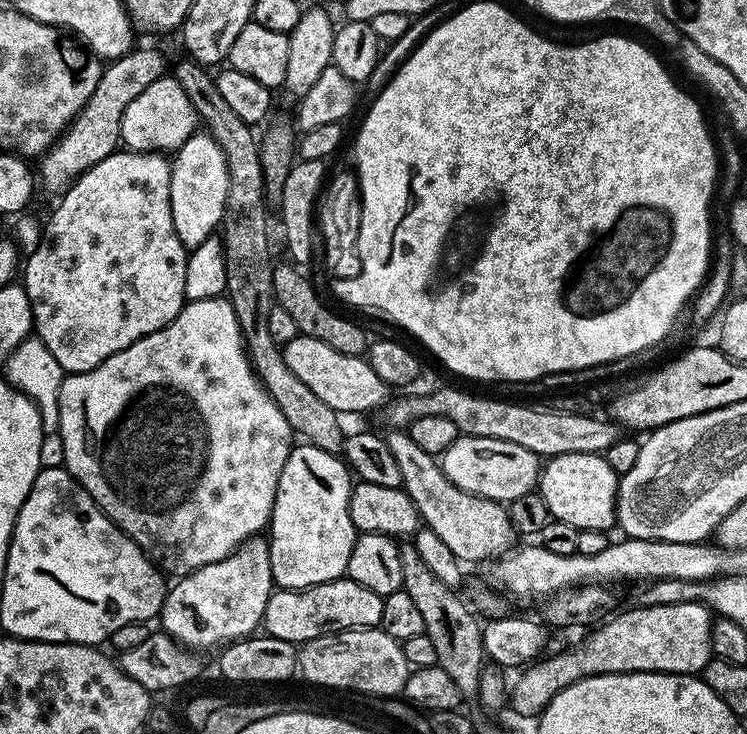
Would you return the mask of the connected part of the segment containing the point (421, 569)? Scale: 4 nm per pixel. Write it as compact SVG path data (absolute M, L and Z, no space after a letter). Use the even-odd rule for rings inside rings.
M415 543L400 544L402 558L403 591L417 603L418 611L423 618L425 636L430 638L434 650L437 651L436 664L450 675L458 686L461 699L470 702L476 700L478 682L485 663L484 643L481 634L483 627L472 614L473 609L464 604L455 589L446 586L426 567L426 562L418 555Z

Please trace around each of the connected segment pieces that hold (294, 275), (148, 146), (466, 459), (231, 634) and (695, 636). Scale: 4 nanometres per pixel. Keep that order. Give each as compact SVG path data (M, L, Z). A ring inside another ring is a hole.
M291 262L277 263L273 270L273 294L275 303L282 310L287 310L298 322L298 330L301 334L310 338L318 338L318 342L326 342L326 346L334 346L338 354L350 354L351 356L364 356L370 343L367 336L358 325L344 316L335 316L326 305L320 301L316 288L303 276L301 269Z
M165 74L159 76L130 106L126 106L126 114L122 114L120 139L125 149L134 152L171 153L182 147L191 136L198 132L198 113L192 99L182 90L175 75Z
M463 434L438 459L446 478L458 486L460 492L501 502L522 498L522 494L533 491L537 487L542 467L541 457L526 450L526 446L502 442L502 438L478 438Z
M263 535L252 536L240 545L235 552L222 562L210 562L210 566L202 566L188 575L179 577L176 585L167 589L164 605L158 617L158 624L174 640L179 640L189 650L212 648L215 644L227 646L235 641L243 640L255 633L264 623L266 602L272 597L274 585L270 570L270 550L268 541Z
M699 600L678 602L677 604L659 604L658 606L635 606L616 617L605 619L599 626L593 627L585 644L561 654L557 660L548 660L545 664L536 662L527 670L519 673L520 681L510 688L510 708L520 716L539 717L544 707L566 686L591 676L618 674L619 672L669 672L675 676L695 676L703 673L705 666L714 657L712 654L712 622L714 613L707 604Z

